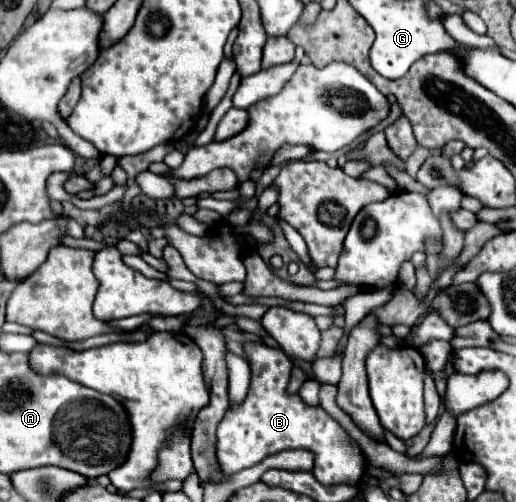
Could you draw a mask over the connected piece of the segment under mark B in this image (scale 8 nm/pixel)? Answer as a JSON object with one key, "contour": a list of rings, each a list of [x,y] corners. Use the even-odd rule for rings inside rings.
{"contour":[[[246,341],[244,355],[252,369],[248,397],[244,399],[244,405],[236,405],[236,409],[232,409],[232,405],[228,407],[216,433],[216,455],[222,471],[232,475],[284,449],[306,449],[314,453],[312,473],[322,485],[358,485],[368,467],[362,447],[320,405],[312,407],[298,393],[288,393],[292,361],[284,351],[264,343]]]}

